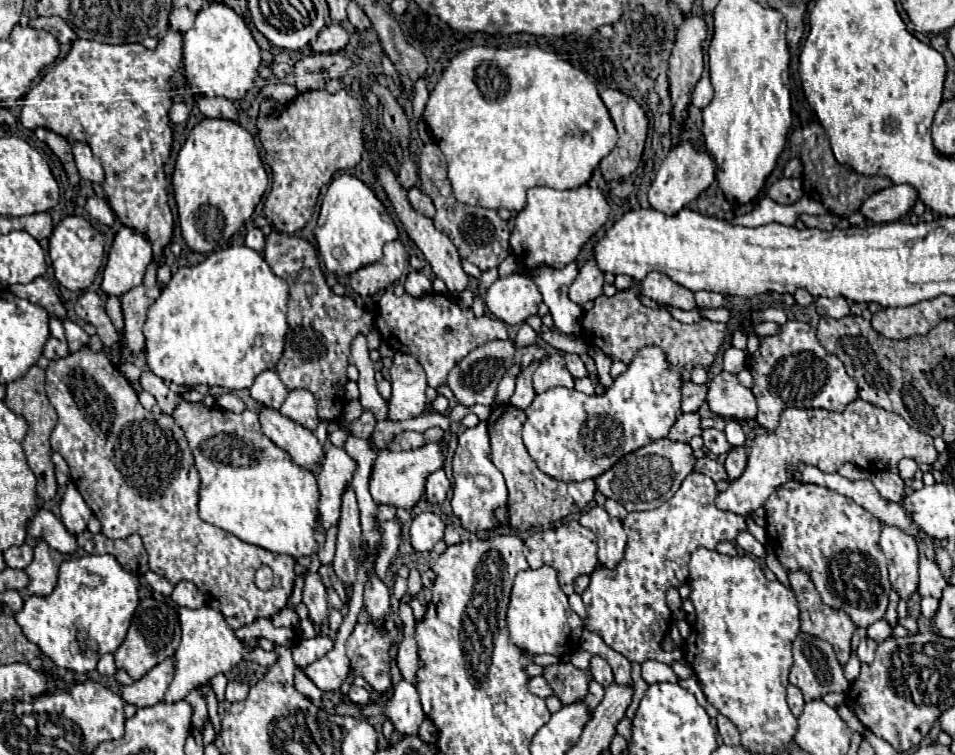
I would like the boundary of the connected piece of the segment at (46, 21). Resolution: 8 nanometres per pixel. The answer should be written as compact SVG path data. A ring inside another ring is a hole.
M36 16L36 18L30 20L30 26L32 28L44 28L44 30L48 30L60 44L70 44L70 42L76 40L74 30L60 16L50 16L50 18Z

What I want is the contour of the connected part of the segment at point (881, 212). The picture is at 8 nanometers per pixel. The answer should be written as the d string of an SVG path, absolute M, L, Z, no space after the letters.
M898 184L876 192L872 198L864 202L860 212L870 222L894 222L900 216L904 216L914 206L916 200L918 200L918 192L914 186Z

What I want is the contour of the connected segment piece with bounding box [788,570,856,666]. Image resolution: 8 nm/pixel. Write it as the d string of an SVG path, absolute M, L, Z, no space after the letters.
M788 574L794 594L800 606L800 630L822 638L834 646L838 662L844 666L850 658L850 640L856 630L848 614L840 614L840 610L832 610L820 602L816 590L812 590L812 582L808 582L808 574Z

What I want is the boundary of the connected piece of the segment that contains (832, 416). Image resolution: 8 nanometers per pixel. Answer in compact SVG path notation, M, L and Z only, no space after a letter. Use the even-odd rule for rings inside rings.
M862 398L850 402L840 414L828 410L788 408L780 416L778 430L754 438L744 474L730 482L728 490L718 494L716 506L734 514L752 514L774 490L778 490L778 486L792 480L792 462L808 462L824 472L838 472L844 462L852 462L868 472L882 468L898 472L898 462L902 458L914 458L918 464L932 464L938 458L938 452L932 444L932 436L914 430L894 412L864 402Z

